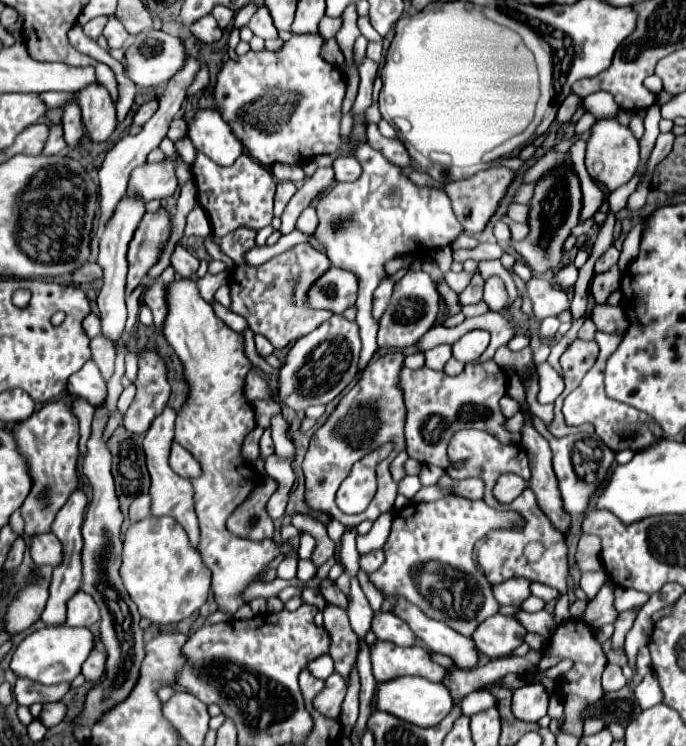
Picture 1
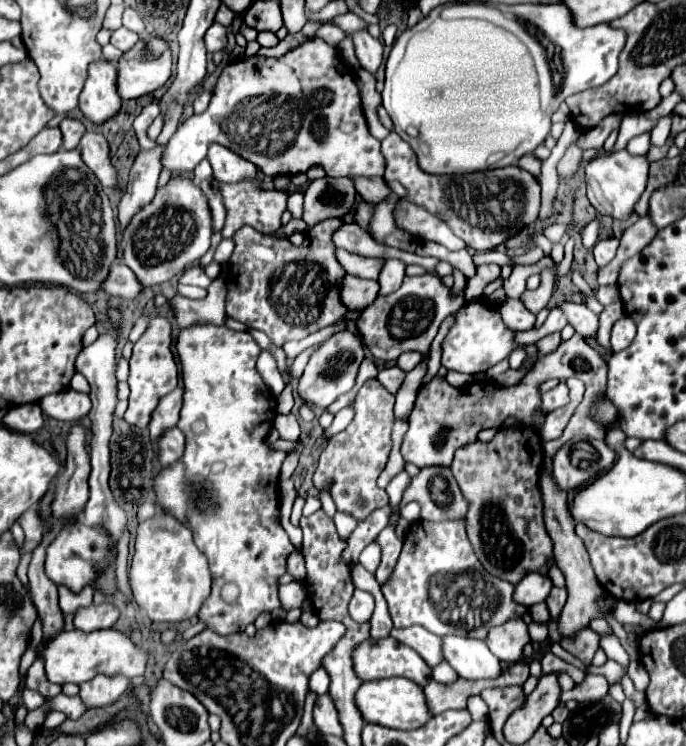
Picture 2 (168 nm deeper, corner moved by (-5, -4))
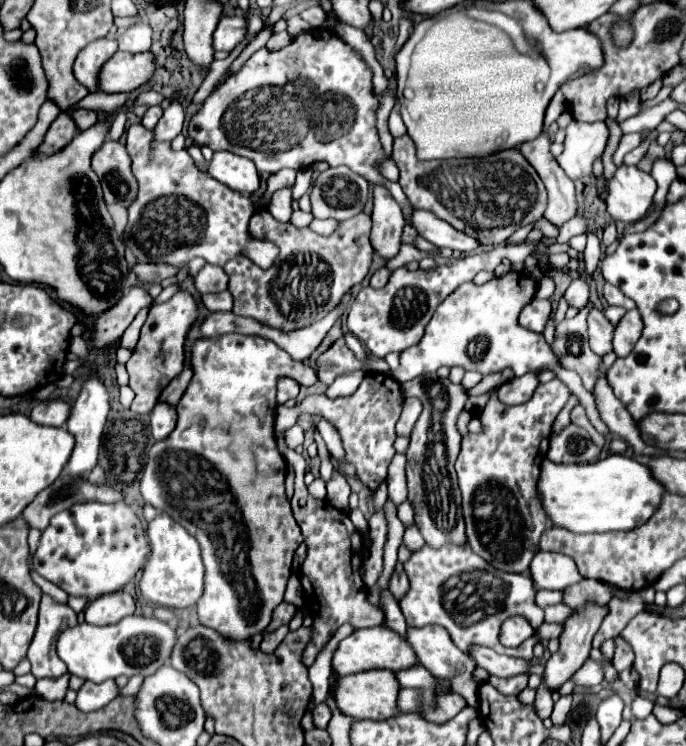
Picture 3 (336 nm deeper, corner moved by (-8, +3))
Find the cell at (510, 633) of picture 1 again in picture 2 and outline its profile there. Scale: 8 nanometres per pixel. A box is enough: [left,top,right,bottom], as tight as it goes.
[485,617,531,663]

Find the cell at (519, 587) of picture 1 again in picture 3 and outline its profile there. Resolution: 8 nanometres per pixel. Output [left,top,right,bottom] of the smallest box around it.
[530,552,582,590]

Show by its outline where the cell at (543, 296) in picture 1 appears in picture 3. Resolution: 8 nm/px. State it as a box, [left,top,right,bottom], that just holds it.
[588,308,614,356]

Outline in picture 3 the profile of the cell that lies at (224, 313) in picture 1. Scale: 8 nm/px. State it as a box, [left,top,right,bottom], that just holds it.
[313,424,334,480]

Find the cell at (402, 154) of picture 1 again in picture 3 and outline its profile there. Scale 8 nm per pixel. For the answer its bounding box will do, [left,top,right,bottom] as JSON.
[392,134,546,246]

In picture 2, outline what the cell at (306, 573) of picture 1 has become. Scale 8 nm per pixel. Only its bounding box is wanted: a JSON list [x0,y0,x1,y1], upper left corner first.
[287,551,305,583]

